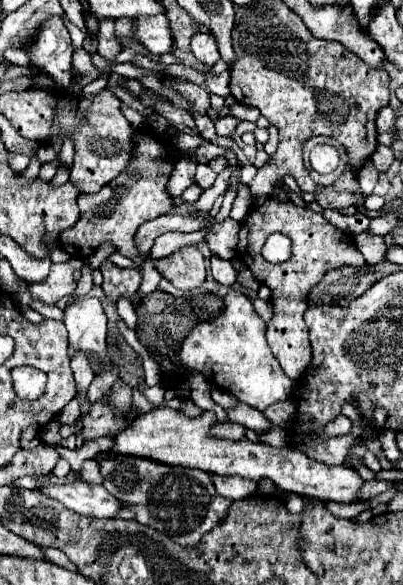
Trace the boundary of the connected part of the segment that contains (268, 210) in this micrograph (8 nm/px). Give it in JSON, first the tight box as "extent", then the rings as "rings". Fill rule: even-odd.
{"extent":[236,197,366,379],"rings":[[[266,197],[262,203],[256,201],[240,223],[240,235],[238,235],[240,241],[238,241],[236,255],[254,273],[254,277],[260,283],[268,285],[272,291],[270,303],[274,309],[274,317],[268,323],[266,339],[272,347],[272,353],[280,361],[284,373],[292,379],[298,379],[300,373],[312,361],[312,345],[308,339],[308,327],[304,323],[304,311],[310,305],[308,291],[312,291],[312,287],[320,283],[324,273],[330,269],[338,269],[344,265],[362,267],[366,263],[364,255],[352,243],[350,235],[338,231],[329,222],[322,221],[322,225],[318,225],[319,219],[320,215],[316,215],[315,212],[312,215],[310,209],[298,207],[292,201],[278,201],[274,197]],[[272,233],[282,233],[292,239],[292,257],[284,263],[272,265],[264,261],[264,257],[260,255],[260,247]]]}

